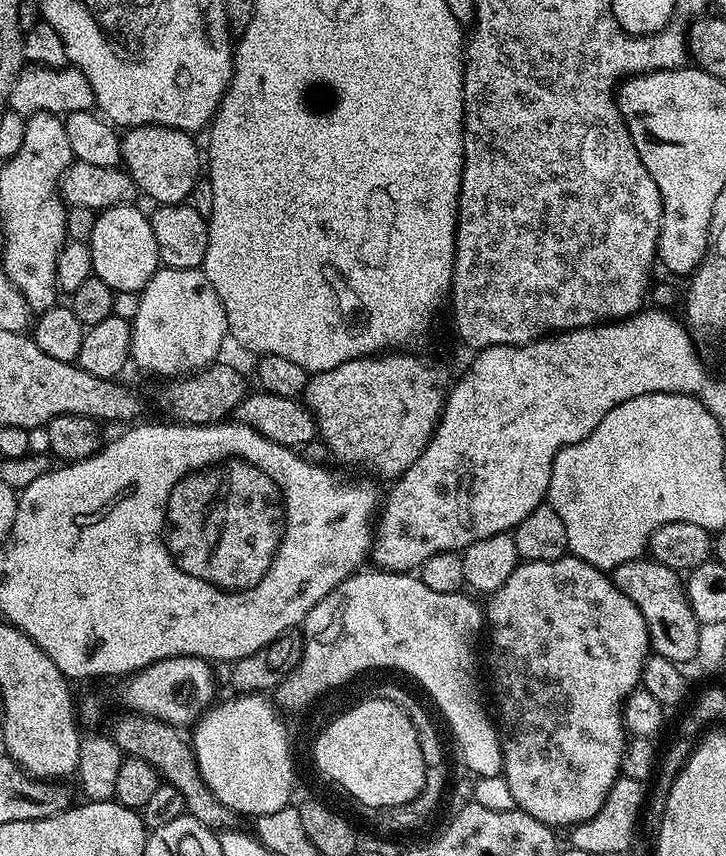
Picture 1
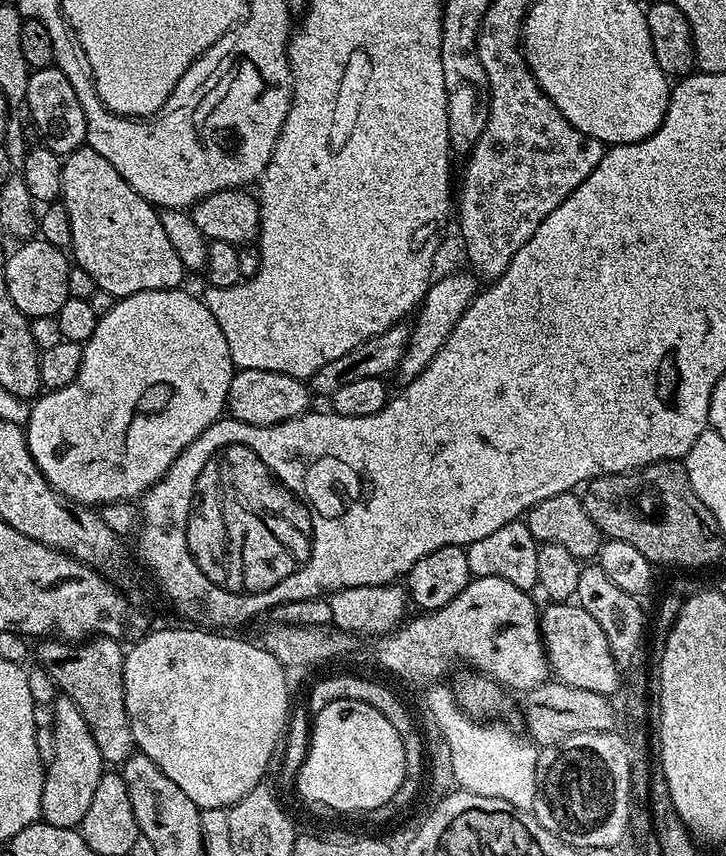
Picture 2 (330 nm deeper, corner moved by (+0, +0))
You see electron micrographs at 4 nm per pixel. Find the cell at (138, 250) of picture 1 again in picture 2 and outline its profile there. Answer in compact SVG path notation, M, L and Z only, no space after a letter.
M85 146L63 157L60 195L70 218L71 255L74 260L76 255L75 263L94 278L101 293L123 298L183 285L186 271L162 230L160 212L142 199L102 154Z

